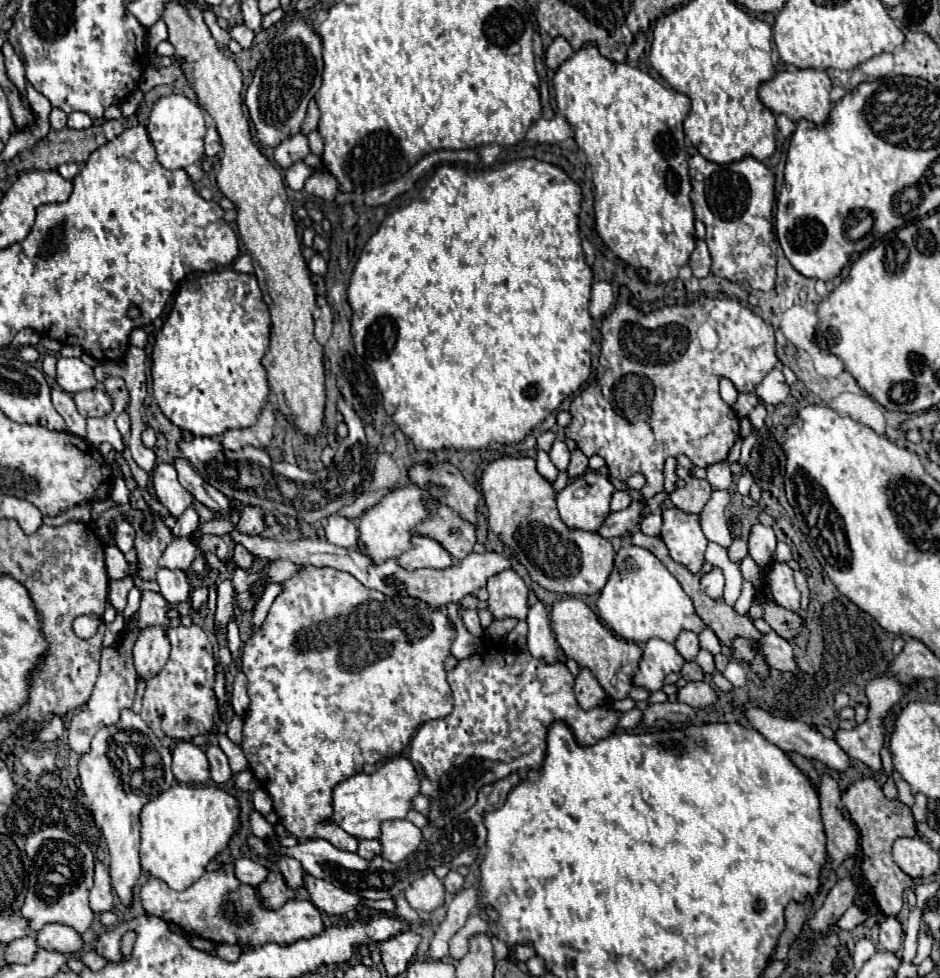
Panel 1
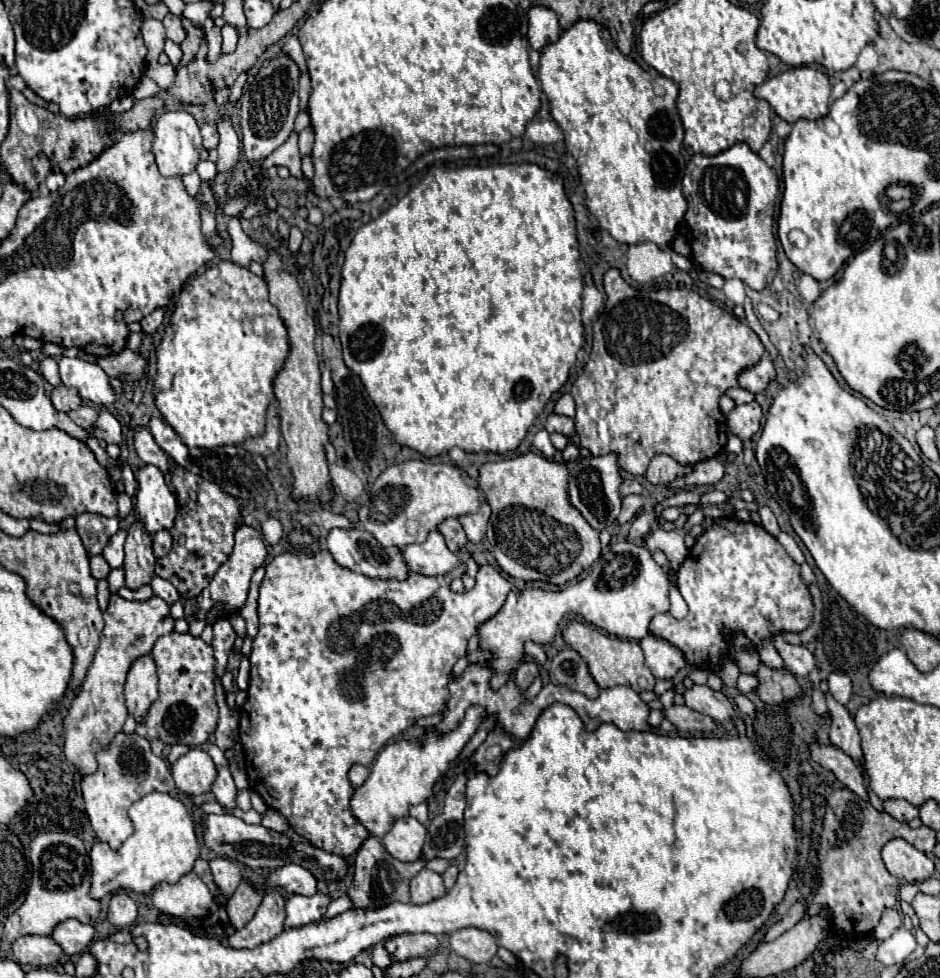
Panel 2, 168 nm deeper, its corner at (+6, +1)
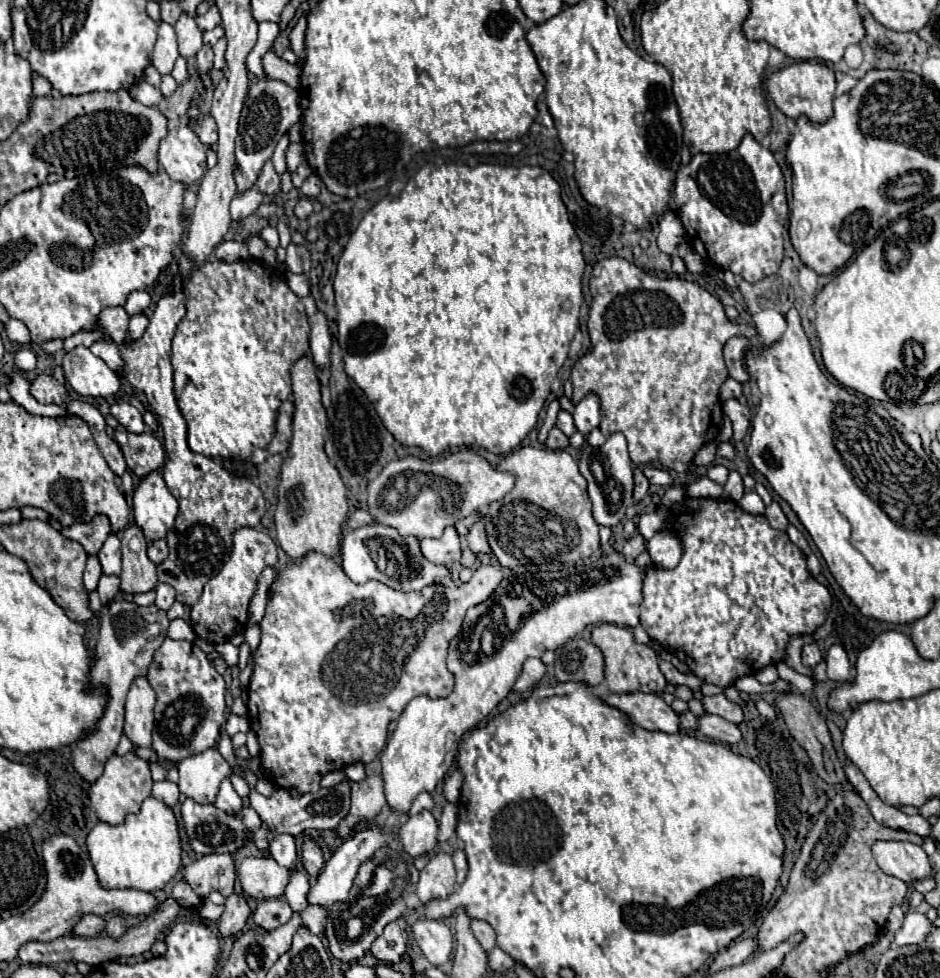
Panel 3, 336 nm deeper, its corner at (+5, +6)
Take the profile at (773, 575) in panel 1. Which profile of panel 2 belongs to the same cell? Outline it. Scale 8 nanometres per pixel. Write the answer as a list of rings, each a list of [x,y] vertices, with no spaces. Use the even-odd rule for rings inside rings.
[[[723,516],[695,540],[687,558],[677,570],[677,588],[689,606],[689,614],[683,620],[675,620],[669,612],[661,612],[651,618],[649,632],[679,648],[685,654],[687,664],[695,668],[721,670],[729,658],[729,640],[733,634],[743,634],[753,650],[759,650],[763,640],[779,632],[803,632],[813,620],[813,598],[801,578],[801,568],[789,558],[783,546],[763,526],[755,522],[743,522],[737,516]]]

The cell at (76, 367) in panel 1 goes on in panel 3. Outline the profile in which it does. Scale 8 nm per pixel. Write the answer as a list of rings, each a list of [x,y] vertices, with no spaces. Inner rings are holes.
[[[88,347],[66,353],[62,367],[68,385],[82,397],[112,397],[120,389],[120,375],[92,355]]]

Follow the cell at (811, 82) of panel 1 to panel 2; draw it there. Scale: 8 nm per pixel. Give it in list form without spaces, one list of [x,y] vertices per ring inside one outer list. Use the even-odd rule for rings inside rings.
[[[809,66],[791,68],[787,72],[781,72],[763,84],[755,88],[755,96],[769,102],[769,106],[789,124],[797,122],[799,118],[805,120],[817,120],[823,118],[829,112],[829,96],[831,96],[831,82],[825,72]]]

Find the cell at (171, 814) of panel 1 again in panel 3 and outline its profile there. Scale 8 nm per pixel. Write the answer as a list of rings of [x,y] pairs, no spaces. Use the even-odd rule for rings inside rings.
[[[148,797],[144,799],[138,813],[130,813],[122,825],[106,825],[98,823],[86,839],[86,847],[90,853],[90,860],[96,869],[98,881],[104,889],[138,889],[138,891],[156,891],[162,889],[178,871],[182,865],[182,845],[180,845],[180,833],[178,833],[178,821],[174,817],[174,811],[160,799]]]

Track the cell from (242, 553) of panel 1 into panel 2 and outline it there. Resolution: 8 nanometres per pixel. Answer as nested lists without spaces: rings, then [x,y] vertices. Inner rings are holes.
[[[241,526],[237,532],[235,532],[235,548],[233,548],[233,554],[229,556],[229,560],[217,570],[217,574],[213,576],[209,589],[206,588],[201,592],[197,601],[197,619],[204,619],[211,609],[212,604],[223,604],[227,612],[239,612],[245,604],[245,598],[247,598],[247,592],[249,592],[249,580],[253,576],[253,572],[263,566],[267,558],[267,548],[261,540],[261,534],[255,530],[255,528],[249,528],[249,526]]]

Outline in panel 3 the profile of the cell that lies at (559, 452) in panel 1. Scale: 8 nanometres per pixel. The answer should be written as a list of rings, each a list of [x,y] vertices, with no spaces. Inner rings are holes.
[[[560,411],[560,413],[558,413],[556,427],[558,427],[564,435],[568,435],[568,437],[576,433],[576,427],[574,427],[574,421],[572,421],[572,415],[570,415],[570,413],[566,413],[566,411]]]

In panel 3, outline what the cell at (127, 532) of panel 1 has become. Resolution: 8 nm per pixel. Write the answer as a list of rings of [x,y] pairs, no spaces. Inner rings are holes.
[[[112,533],[100,553],[98,553],[98,559],[102,563],[102,571],[104,575],[120,575],[120,539],[116,533]]]

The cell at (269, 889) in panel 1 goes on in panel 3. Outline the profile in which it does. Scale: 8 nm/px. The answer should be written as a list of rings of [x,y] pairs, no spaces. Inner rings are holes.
[[[232,893],[228,899],[226,899],[226,911],[222,913],[220,917],[220,935],[222,937],[230,937],[230,935],[236,935],[238,931],[244,929],[248,917],[250,917],[250,907],[246,903],[246,899],[242,895],[236,895]]]

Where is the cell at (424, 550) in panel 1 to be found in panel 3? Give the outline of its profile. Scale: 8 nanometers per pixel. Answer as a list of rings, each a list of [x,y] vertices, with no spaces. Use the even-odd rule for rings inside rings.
[[[446,527],[440,539],[422,539],[422,555],[434,565],[450,565],[460,559],[460,537],[454,527]]]

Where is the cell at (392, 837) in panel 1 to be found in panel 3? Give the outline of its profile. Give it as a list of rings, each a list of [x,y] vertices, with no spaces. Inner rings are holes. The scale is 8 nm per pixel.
[[[422,811],[418,815],[410,815],[408,821],[398,829],[398,841],[404,851],[412,857],[432,853],[436,847],[438,825],[430,811]]]

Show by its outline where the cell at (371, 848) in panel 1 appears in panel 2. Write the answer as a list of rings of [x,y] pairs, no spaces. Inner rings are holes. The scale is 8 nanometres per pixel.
[[[369,836],[363,846],[357,852],[355,858],[355,868],[353,868],[353,882],[347,890],[347,896],[353,902],[353,908],[361,908],[361,910],[375,910],[375,908],[383,908],[391,902],[409,902],[409,880],[423,868],[423,860],[415,860],[415,862],[401,862],[397,858],[393,858],[385,846],[381,844],[379,838]]]

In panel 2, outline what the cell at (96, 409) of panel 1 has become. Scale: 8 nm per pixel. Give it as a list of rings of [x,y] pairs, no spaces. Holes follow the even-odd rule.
[[[63,384],[61,386],[55,386],[49,394],[49,400],[51,404],[61,410],[61,412],[69,412],[69,410],[77,410],[81,406],[81,398],[77,396],[77,392],[73,392],[73,388],[65,388]]]

